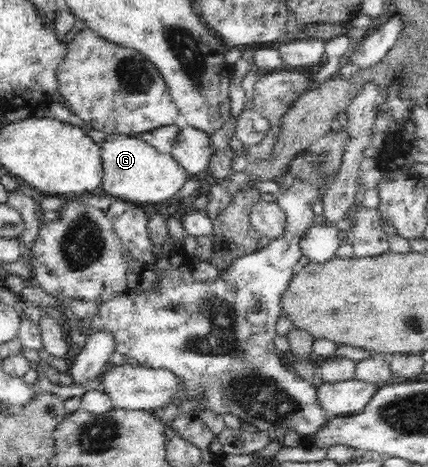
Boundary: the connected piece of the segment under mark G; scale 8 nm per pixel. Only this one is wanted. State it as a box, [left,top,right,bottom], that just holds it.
[100,135,191,204]

